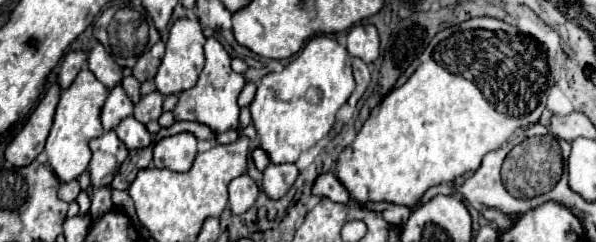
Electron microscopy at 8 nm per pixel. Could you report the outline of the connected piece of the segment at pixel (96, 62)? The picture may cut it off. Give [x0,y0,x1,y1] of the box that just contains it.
[89,44,123,90]

